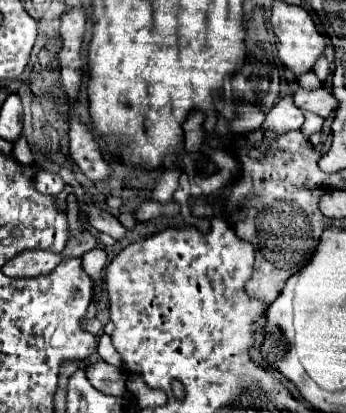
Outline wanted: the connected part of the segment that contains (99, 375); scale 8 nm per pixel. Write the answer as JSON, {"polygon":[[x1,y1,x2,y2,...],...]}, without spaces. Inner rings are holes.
{"polygon":[[106,361,86,365,86,377,98,391,102,391,106,395,124,397,124,393,126,393,126,383,124,383,126,375,124,375,124,371,106,363]]}

